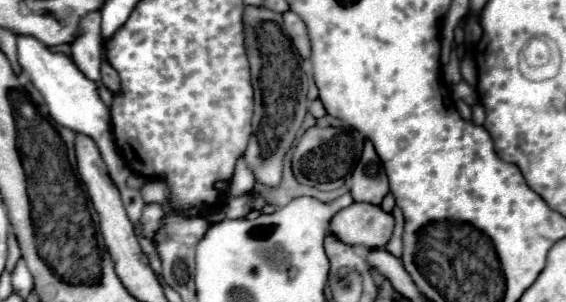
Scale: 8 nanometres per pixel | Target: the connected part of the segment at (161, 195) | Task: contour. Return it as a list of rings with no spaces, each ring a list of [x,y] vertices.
[[[148,179],[148,181],[142,185],[142,199],[144,199],[146,203],[164,205],[164,201],[168,201],[168,185],[164,185],[164,181]]]

